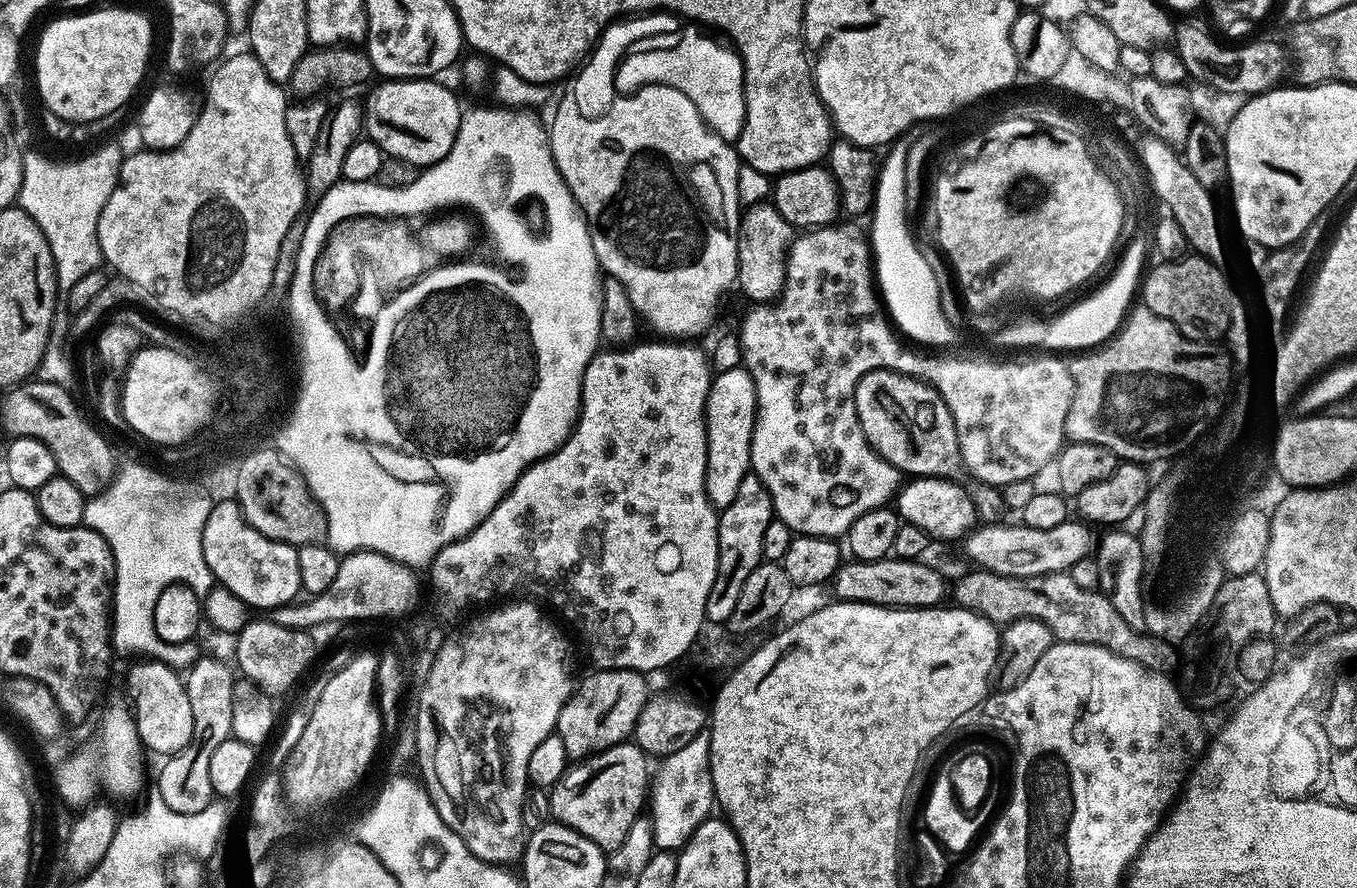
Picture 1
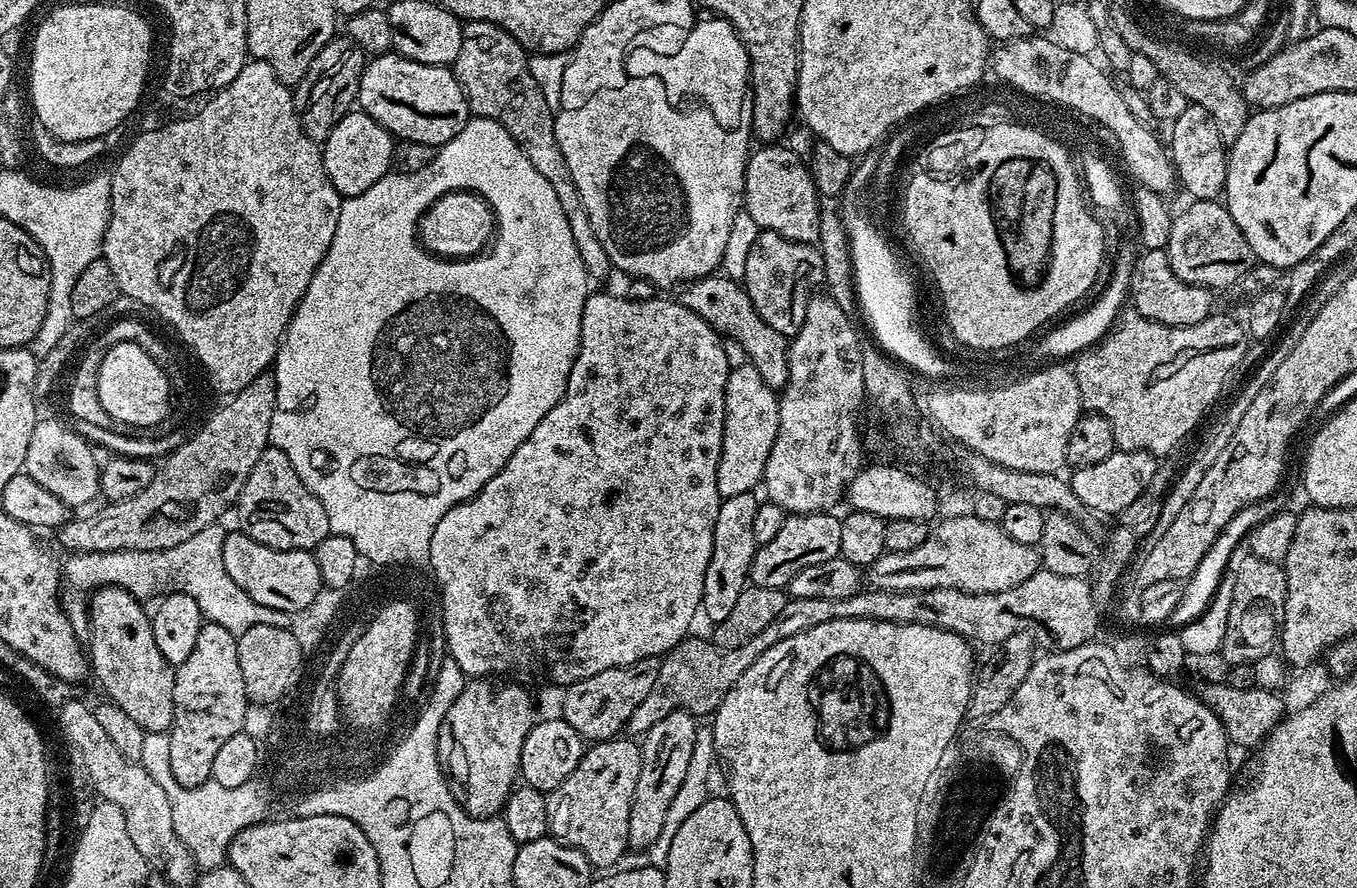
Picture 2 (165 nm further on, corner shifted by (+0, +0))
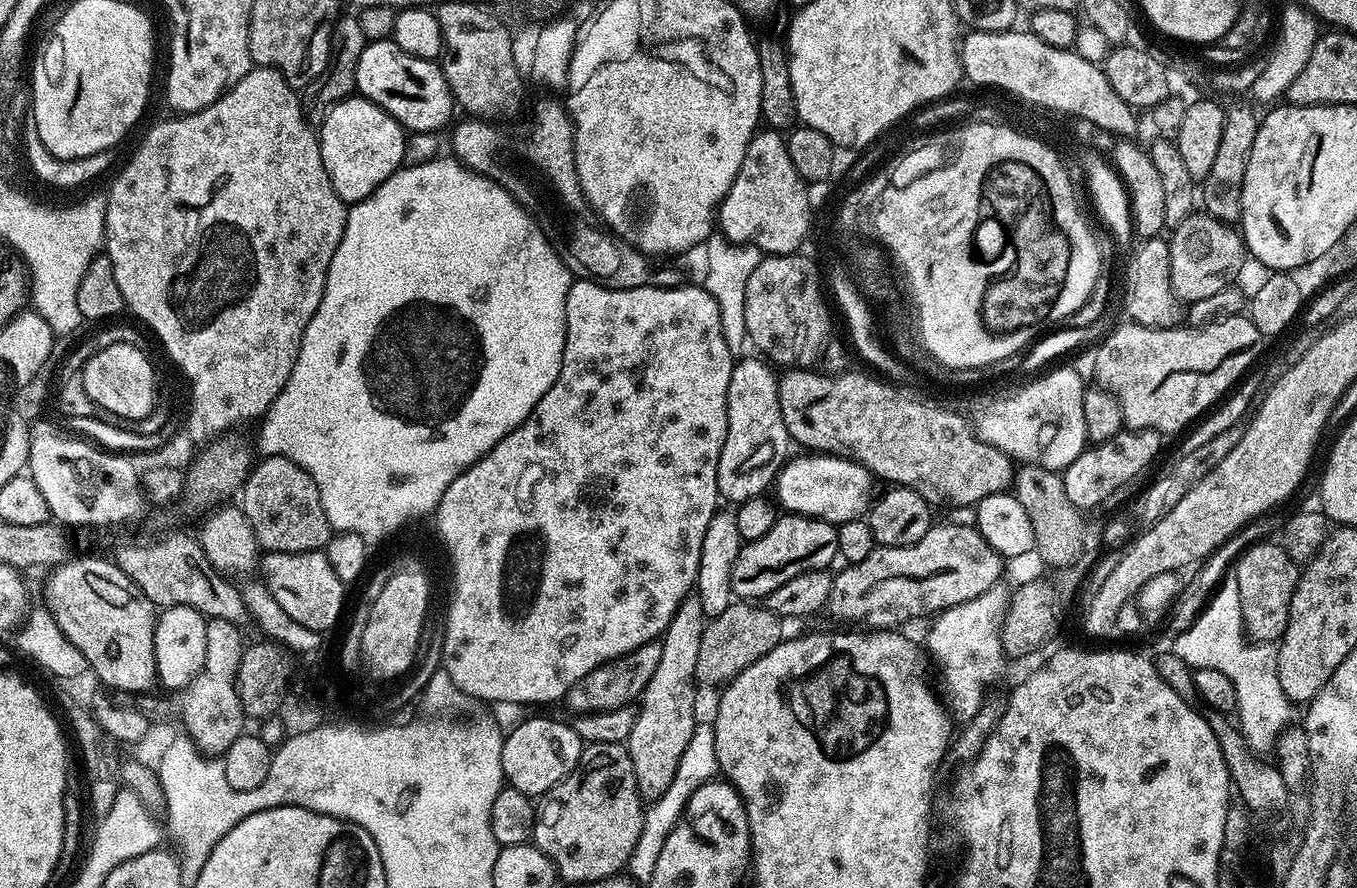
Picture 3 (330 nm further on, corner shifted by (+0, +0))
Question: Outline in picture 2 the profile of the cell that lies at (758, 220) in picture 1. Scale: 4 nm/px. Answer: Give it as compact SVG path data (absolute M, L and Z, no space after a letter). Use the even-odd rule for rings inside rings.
M761 230L758 238L754 238L754 246L750 246L750 254L746 258L742 285L762 322L774 326L778 334L789 338L798 334L808 313L808 302L817 291L815 288L824 283L823 254L819 247L794 242L767 230Z

